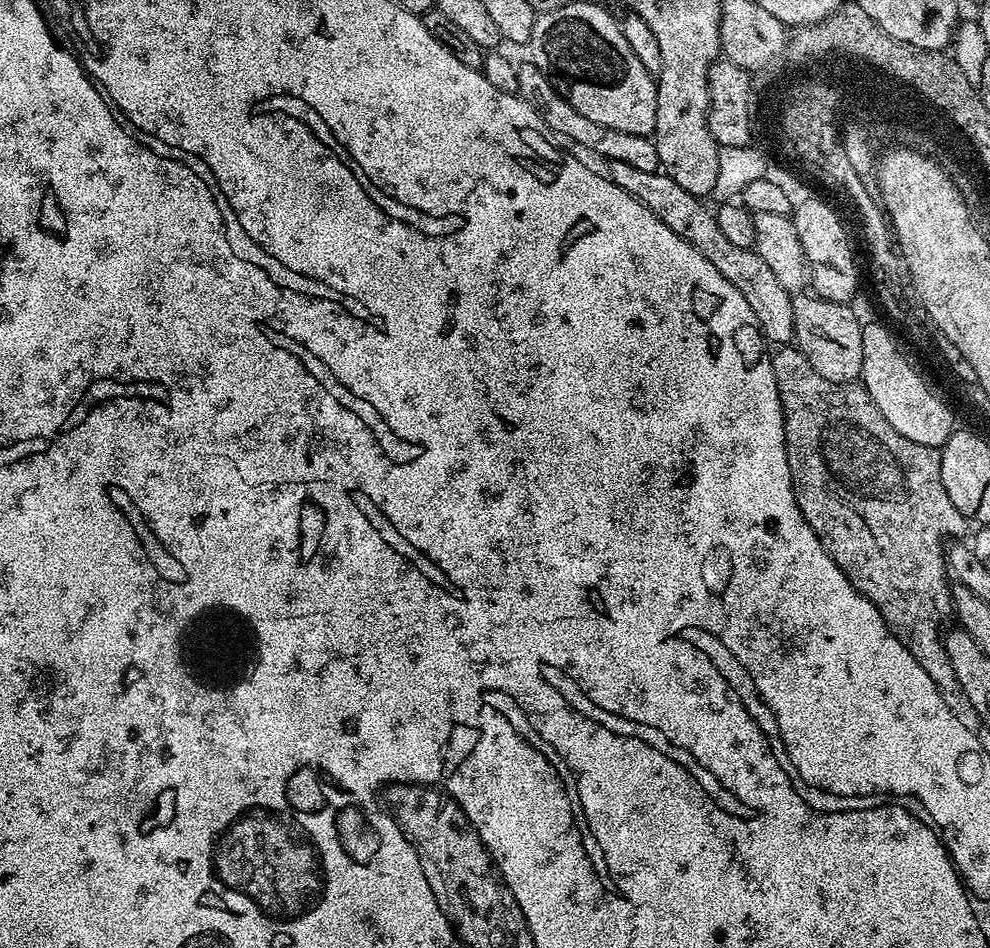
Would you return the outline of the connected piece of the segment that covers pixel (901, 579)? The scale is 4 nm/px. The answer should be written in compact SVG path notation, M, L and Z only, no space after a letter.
M795 346L777 347L771 353L771 358L774 378L784 411L784 441L786 442L790 478L792 479L794 498L798 502L798 510L802 510L806 522L816 531L816 537L822 542L826 554L830 554L830 558L834 558L834 562L846 574L848 581L870 602L874 602L878 614L882 614L882 618L888 629L894 634L894 638L898 638L898 642L902 642L902 646L906 646L906 650L910 650L910 654L914 654L914 658L918 658L918 666L922 666L922 670L926 670L926 674L930 674L930 678L934 678L934 682L942 690L955 689L956 675L944 649L942 627L940 628L940 620L949 619L952 616L952 589L946 563L946 544L940 539L950 535L951 532L962 531L966 527L966 521L962 513L954 506L954 502L950 502L950 494L946 494L946 486L942 486L940 448L922 446L918 442L910 442L910 438L902 438L902 434L898 434L898 430L894 430L894 426L890 426L890 422L886 422L886 418L882 418L878 406L874 406L874 402L867 390L864 389L863 383L835 384L822 378L812 369L810 362L806 362L806 358L799 348Z

